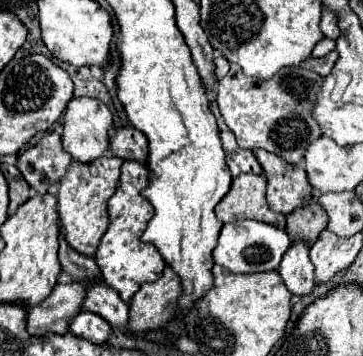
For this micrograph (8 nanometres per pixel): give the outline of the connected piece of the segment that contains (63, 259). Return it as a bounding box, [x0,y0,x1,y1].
[58,230,100,280]

